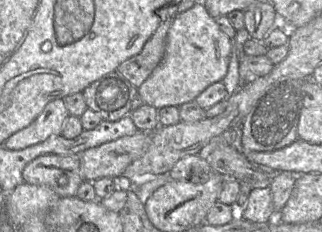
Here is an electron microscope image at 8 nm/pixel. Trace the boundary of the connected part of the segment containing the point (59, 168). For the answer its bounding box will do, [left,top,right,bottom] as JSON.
[22,154,84,197]

